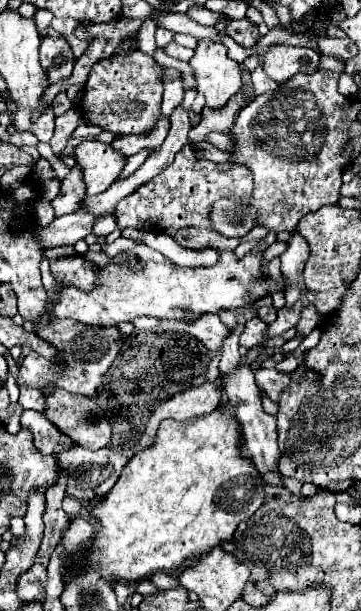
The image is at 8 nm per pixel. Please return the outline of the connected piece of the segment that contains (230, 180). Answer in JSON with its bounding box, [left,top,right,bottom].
[116,145,252,237]

